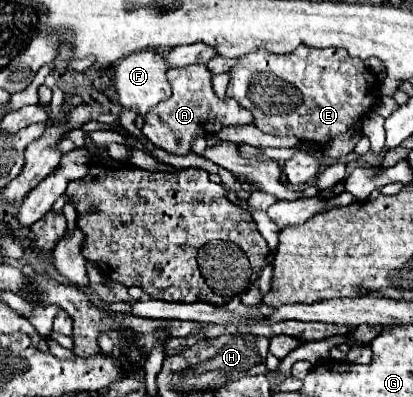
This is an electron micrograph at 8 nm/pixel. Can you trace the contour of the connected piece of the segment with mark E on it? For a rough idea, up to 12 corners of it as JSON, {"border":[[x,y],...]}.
{"border":[[343,48],[253,50],[227,96],[255,126],[325,146],[379,96]]}

